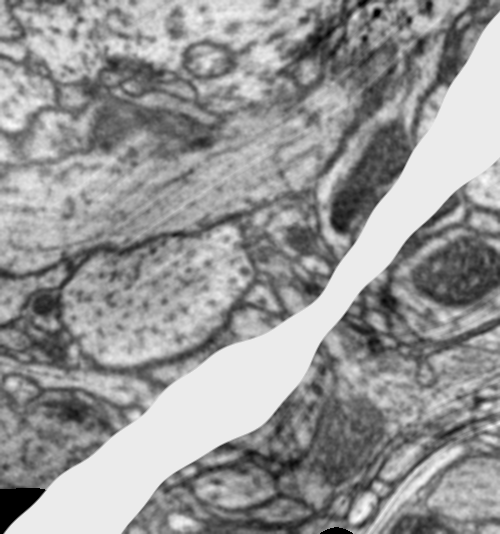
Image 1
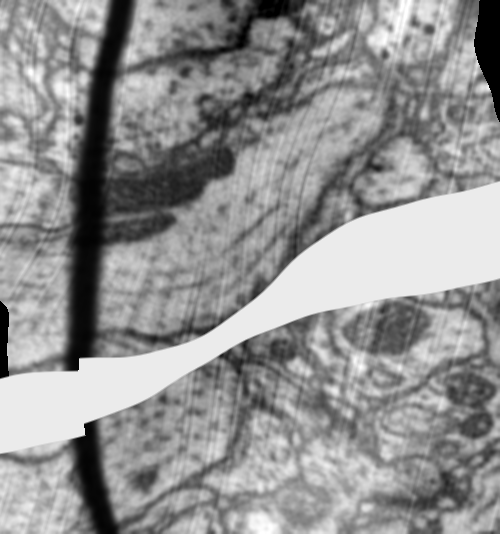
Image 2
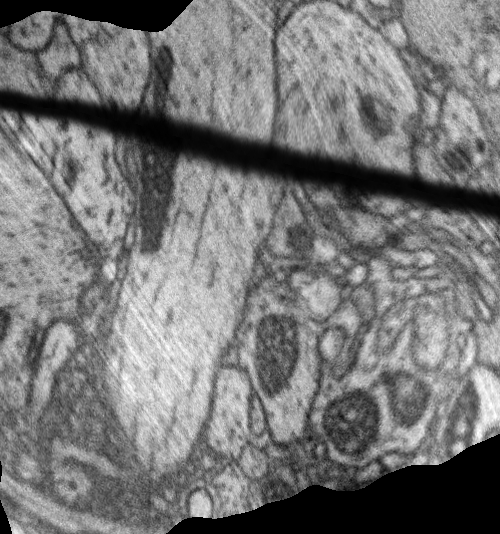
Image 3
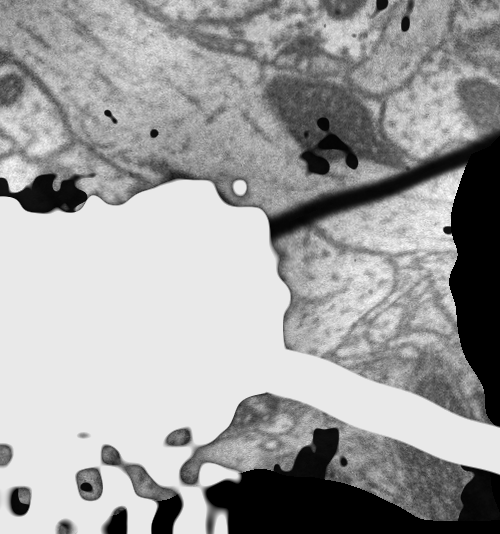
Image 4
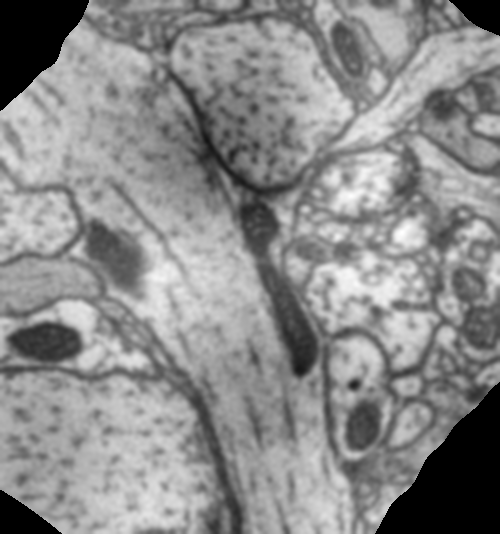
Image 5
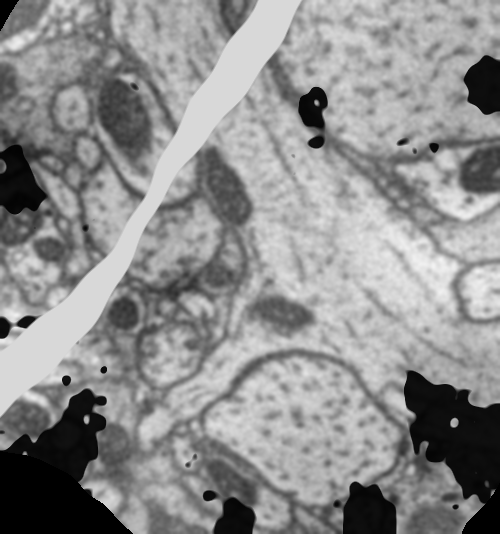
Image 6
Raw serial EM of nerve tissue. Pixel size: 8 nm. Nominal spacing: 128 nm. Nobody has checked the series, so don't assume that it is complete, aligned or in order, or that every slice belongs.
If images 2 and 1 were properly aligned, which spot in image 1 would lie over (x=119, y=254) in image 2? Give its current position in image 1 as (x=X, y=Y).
(x=172, y=169)

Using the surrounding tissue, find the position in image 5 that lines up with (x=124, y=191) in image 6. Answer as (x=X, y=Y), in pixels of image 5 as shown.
(x=384, y=329)

